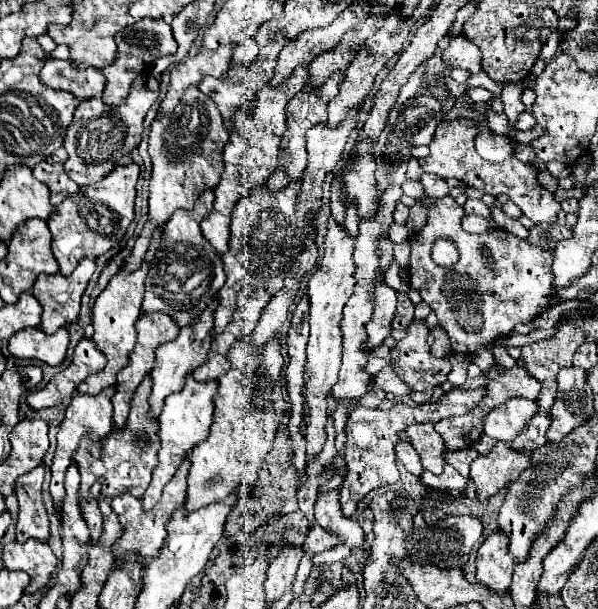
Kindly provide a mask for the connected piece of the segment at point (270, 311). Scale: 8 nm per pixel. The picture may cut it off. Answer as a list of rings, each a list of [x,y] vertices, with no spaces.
[[[285,288],[285,290],[277,292],[269,300],[269,304],[263,308],[261,320],[259,320],[257,328],[253,330],[253,334],[249,336],[251,338],[249,342],[255,344],[255,348],[259,348],[259,344],[265,344],[273,334],[279,332],[279,326],[287,320],[287,312],[289,312],[289,306],[293,302],[291,294],[293,292],[287,292],[287,288]]]

